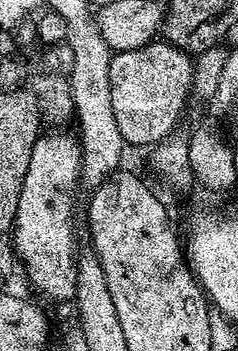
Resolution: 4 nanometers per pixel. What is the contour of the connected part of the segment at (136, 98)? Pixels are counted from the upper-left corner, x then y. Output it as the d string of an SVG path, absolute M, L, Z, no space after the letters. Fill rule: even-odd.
M154 40L137 50L112 55L109 68L111 107L126 145L147 148L169 137L188 101L192 70L190 55L164 40Z

